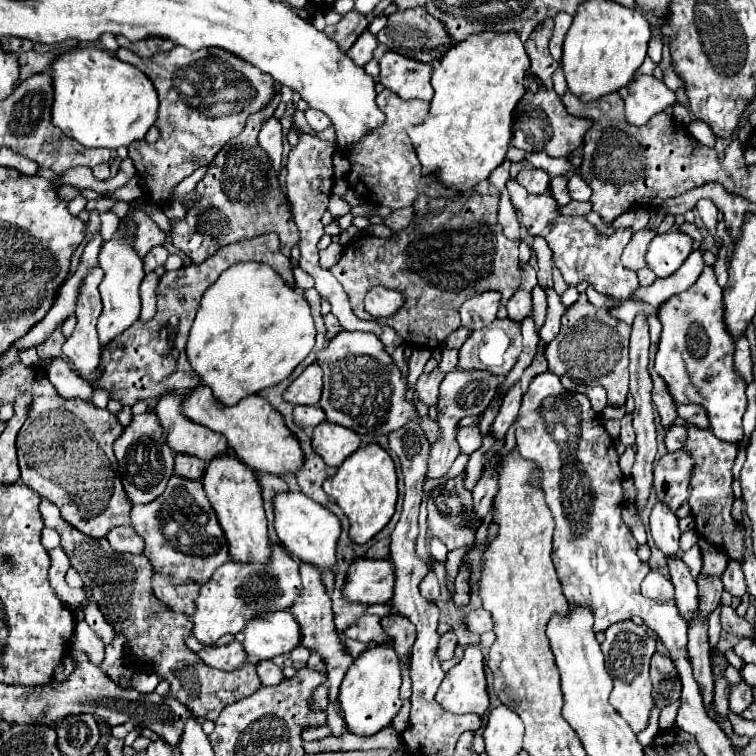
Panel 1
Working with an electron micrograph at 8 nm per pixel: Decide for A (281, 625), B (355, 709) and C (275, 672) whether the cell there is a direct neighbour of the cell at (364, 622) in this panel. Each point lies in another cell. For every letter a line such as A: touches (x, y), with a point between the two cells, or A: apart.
A: apart
B: touches (377, 644)
C: apart

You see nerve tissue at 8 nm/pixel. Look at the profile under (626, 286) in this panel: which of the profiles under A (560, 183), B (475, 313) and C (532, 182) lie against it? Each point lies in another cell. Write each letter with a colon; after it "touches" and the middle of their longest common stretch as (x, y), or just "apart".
A: touches (554, 198)
B: apart
C: touches (527, 190)

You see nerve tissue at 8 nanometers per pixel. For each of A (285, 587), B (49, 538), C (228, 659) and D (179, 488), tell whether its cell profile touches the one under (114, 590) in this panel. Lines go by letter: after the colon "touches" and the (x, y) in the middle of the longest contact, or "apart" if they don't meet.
A: touches (192, 625)
B: touches (56, 532)
C: touches (220, 668)
D: touches (149, 562)

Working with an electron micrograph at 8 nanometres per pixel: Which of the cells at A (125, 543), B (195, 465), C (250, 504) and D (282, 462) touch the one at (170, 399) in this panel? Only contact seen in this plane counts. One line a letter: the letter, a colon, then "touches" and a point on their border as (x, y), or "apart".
A: apart
B: touches (193, 455)
C: touches (218, 454)
D: touches (202, 424)

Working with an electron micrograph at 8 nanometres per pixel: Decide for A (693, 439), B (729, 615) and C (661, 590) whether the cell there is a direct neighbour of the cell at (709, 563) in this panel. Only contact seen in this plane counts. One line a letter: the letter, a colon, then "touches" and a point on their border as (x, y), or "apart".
A: touches (715, 547)
B: apart
C: apart

